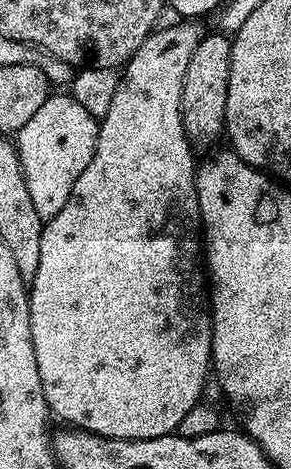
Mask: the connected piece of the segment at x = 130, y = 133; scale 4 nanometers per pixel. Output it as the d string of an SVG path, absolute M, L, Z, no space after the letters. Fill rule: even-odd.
M186 19L182 25L170 25L167 29L163 27L155 28L154 32L148 34L144 39L144 43L140 43L140 47L130 56L130 60L126 62L120 73L120 80L116 87L116 96L112 99L112 107L108 107L105 117L101 118L98 127L98 142L94 148L92 155L92 163L88 163L88 167L84 167L84 175L80 175L80 179L76 179L76 195L80 195L80 205L82 207L74 207L74 203L64 203L64 207L60 207L55 217L49 218L42 226L42 238L40 239L40 267L36 267L36 275L34 280L29 282L28 296L30 299L30 334L32 335L32 343L34 344L34 354L36 355L36 367L40 371L40 383L44 391L44 399L48 403L51 414L55 418L58 417L67 426L73 427L75 430L86 430L90 433L95 433L96 436L111 437L112 439L124 439L125 441L139 441L140 439L156 439L157 437L169 437L177 430L180 419L184 419L184 415L188 415L188 411L192 411L192 407L199 404L203 400L206 383L212 373L212 319L210 314L210 299L208 296L208 277L204 272L204 241L200 234L203 232L204 226L202 223L202 212L200 211L200 203L198 202L198 187L196 184L196 160L194 161L194 153L192 142L186 135L186 129L182 126L182 88L184 87L184 75L188 71L188 63L192 63L192 51L196 51L196 47L202 42L204 29L201 29L201 24L195 23L193 20Z

